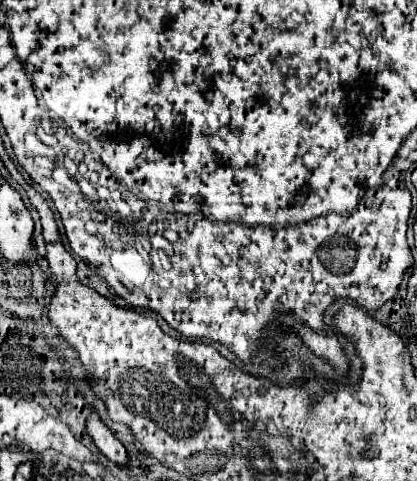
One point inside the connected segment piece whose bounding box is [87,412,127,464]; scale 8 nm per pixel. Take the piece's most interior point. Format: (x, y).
(107, 442)

